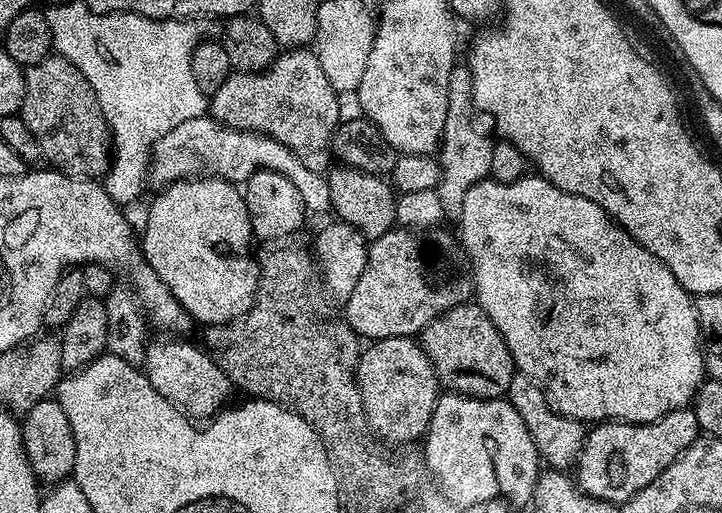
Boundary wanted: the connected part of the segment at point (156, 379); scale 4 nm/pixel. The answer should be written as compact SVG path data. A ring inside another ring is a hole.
M160 338L144 349L142 371L150 386L170 401L179 412L196 422L207 422L229 403L228 395L234 385L199 343L191 344L188 338Z

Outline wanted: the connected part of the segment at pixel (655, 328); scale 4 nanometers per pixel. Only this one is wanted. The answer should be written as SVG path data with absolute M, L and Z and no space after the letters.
M526 174L521 180L507 184L494 179L480 180L462 198L462 210L458 217L460 232L458 239L468 253L472 264L474 300L498 326L506 346L516 363L519 375L529 376L543 390L549 406L555 412L581 422L619 422L621 424L649 424L674 408L691 405L696 392L706 379L704 350L700 343L700 323L696 313L696 301L670 274L670 270L650 250L646 250L609 216L608 211L594 202L569 192L558 190L550 181L539 174Z

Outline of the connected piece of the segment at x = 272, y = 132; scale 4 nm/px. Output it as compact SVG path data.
M308 48L281 51L272 64L260 72L233 71L210 97L210 114L232 128L264 132L282 142L282 146L290 146L290 150L294 150L294 154L298 154L298 158L302 158L302 162L306 162L306 166L315 172L327 173L333 163L331 140L341 123L337 92L334 86L330 86L330 78L326 78L326 73L322 71L322 62L318 62L315 51Z

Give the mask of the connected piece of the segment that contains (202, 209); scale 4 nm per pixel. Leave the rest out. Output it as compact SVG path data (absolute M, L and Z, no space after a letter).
M197 176L169 184L161 192L164 193L148 208L144 240L142 236L144 258L154 274L162 278L193 321L200 323L201 320L201 325L228 324L243 312L249 312L258 290L260 266L253 249L252 252L248 249L254 241L254 233L243 191L217 176Z

